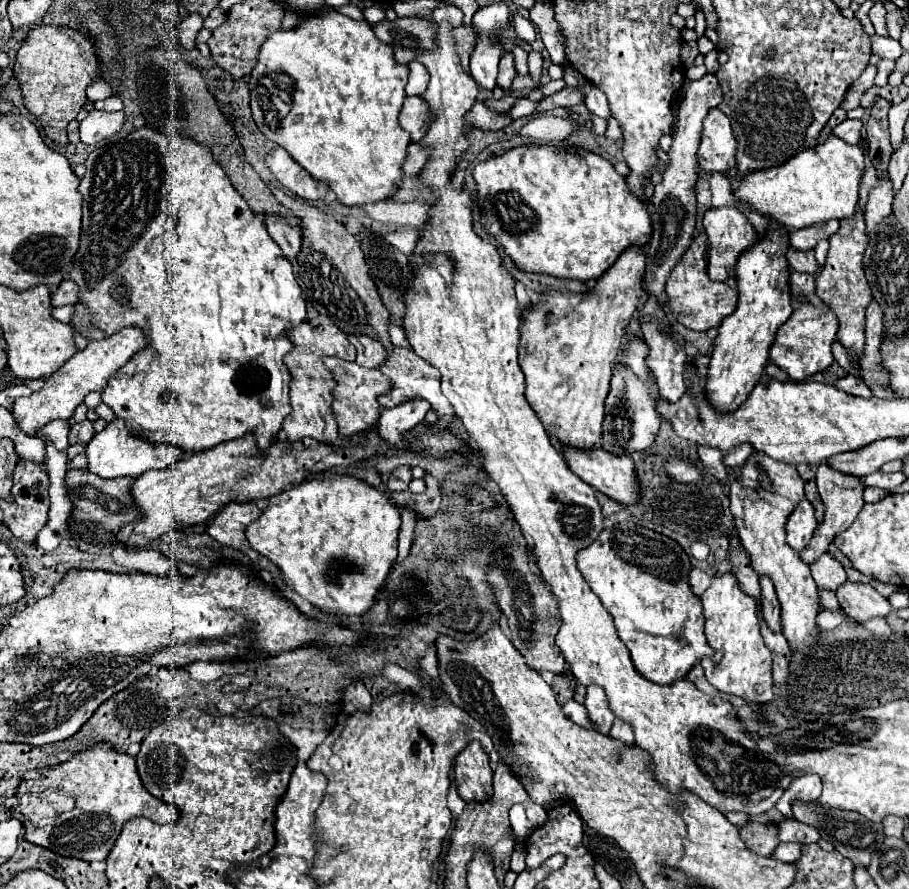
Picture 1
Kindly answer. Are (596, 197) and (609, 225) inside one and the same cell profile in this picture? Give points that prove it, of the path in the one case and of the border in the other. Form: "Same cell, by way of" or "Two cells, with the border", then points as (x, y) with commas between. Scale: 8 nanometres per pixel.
Same cell, by way of (598, 212)

